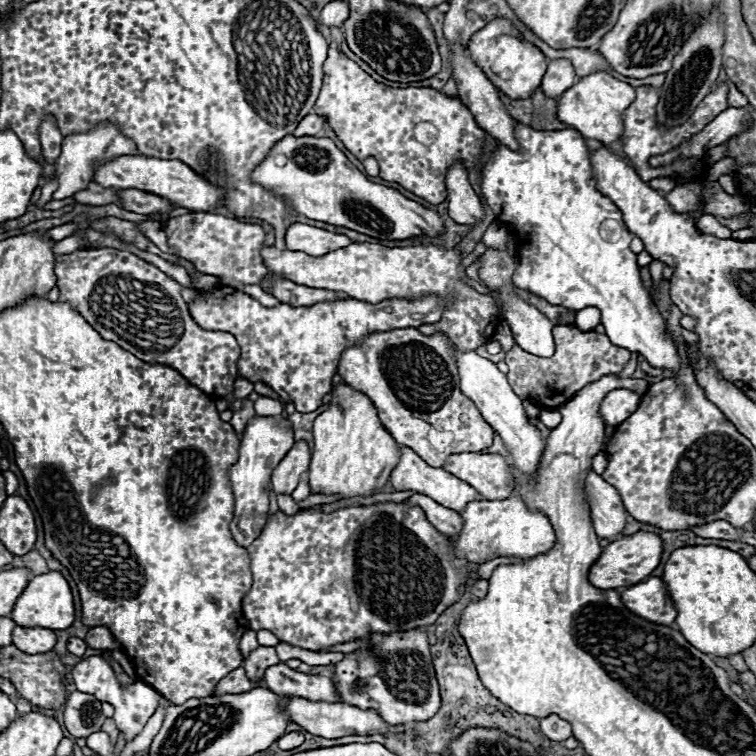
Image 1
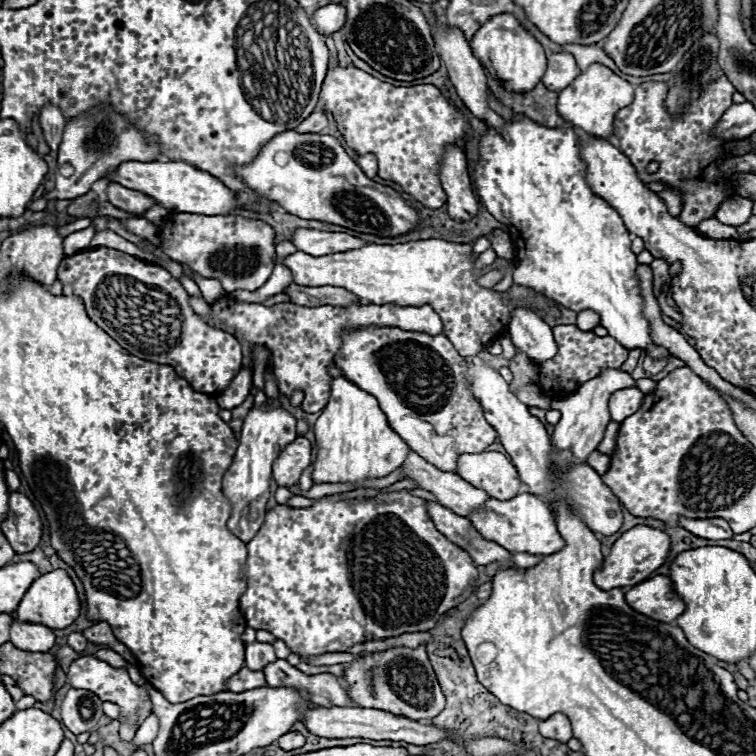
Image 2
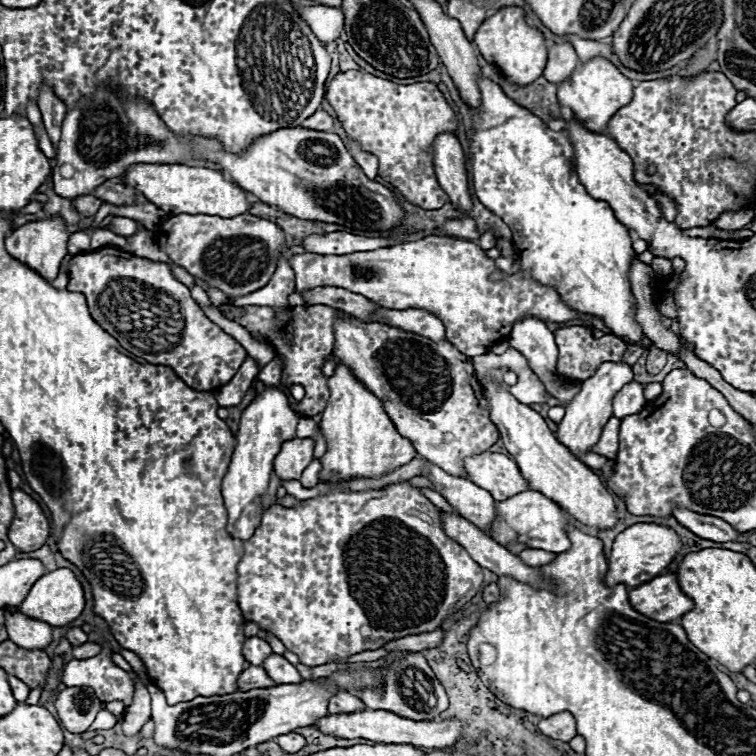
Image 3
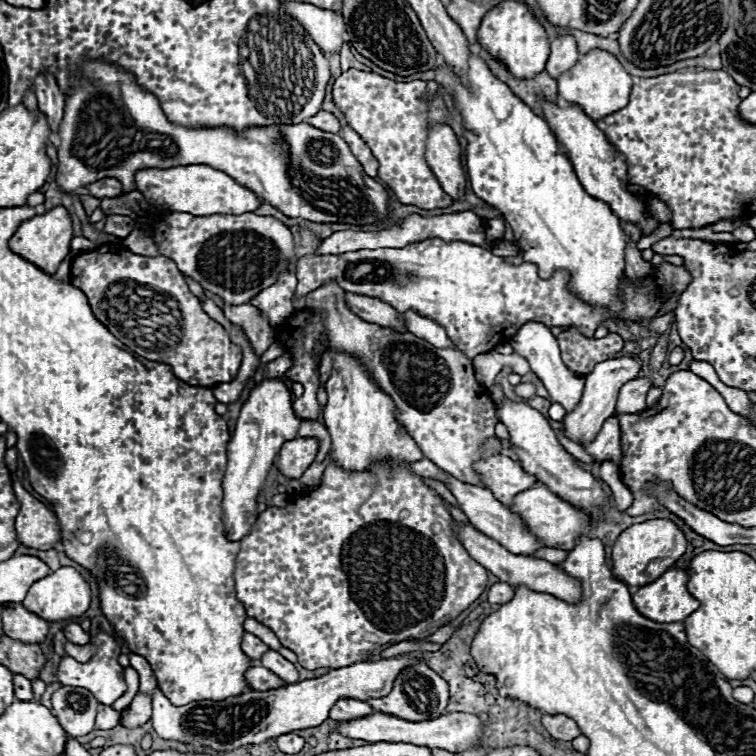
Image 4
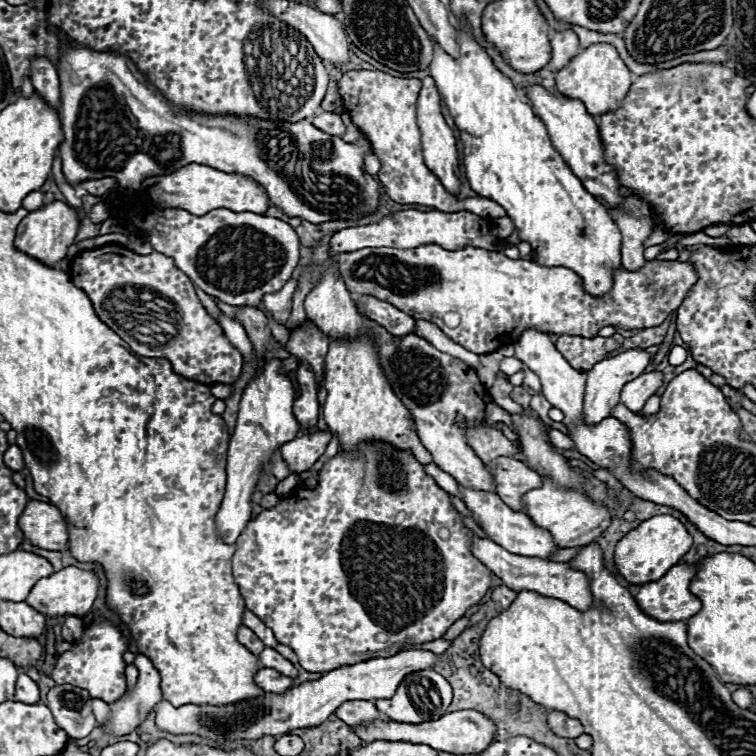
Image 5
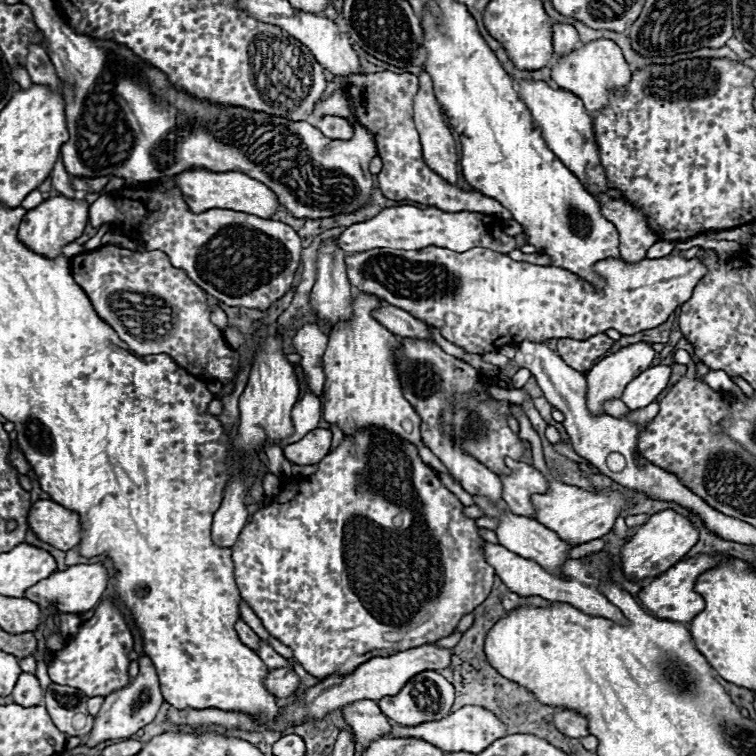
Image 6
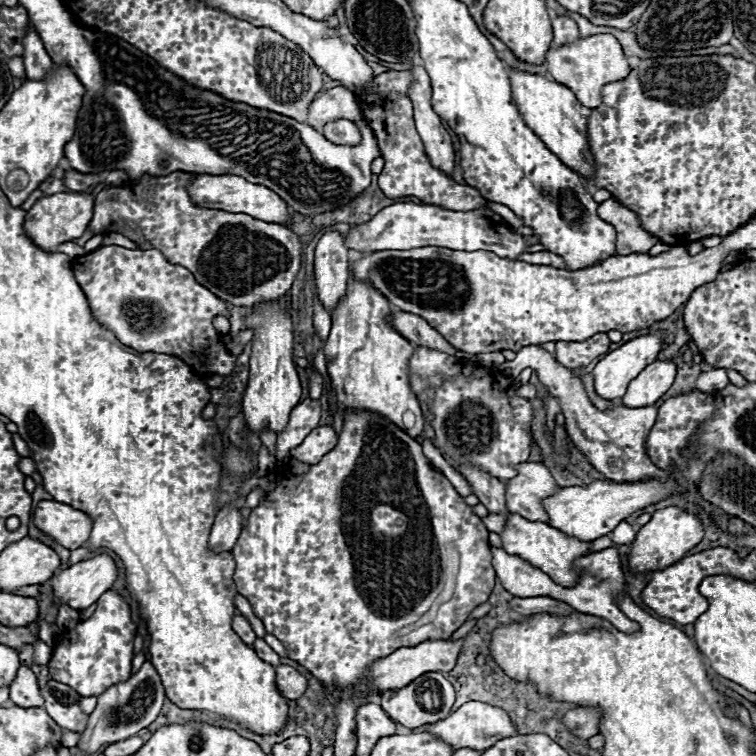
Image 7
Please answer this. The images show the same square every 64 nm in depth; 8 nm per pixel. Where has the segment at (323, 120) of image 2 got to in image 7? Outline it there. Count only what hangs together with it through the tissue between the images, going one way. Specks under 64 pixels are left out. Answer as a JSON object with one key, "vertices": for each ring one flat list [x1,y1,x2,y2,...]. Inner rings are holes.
{"vertices":[[334,120,334,122,328,122,322,130,322,134,326,138,330,138,330,142,342,142,342,144,354,144,354,142,360,142,360,134,358,134,358,128,352,120]]}

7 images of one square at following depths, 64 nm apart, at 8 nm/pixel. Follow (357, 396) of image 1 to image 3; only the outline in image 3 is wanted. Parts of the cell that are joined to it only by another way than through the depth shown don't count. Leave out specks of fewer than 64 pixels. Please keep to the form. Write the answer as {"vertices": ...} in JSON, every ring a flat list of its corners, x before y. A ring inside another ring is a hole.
{"vertices":[[336,366,336,374,328,378,328,388,330,398,320,420,320,430,326,440,326,454,320,458,320,482,328,482,332,478,350,480,384,476,416,458,416,450,412,448,412,444,396,432,394,424,384,412,382,400,378,400,370,390,366,390,346,366]]}

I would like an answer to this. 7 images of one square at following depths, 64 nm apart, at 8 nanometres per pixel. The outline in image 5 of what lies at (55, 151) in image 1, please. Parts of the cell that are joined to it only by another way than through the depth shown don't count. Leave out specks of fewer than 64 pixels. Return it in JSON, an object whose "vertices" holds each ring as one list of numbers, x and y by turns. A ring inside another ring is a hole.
{"vertices":[[46,58,34,60,34,66,32,66,32,84,34,84,36,94,52,110,56,110,60,114,60,82,58,82,56,68]]}

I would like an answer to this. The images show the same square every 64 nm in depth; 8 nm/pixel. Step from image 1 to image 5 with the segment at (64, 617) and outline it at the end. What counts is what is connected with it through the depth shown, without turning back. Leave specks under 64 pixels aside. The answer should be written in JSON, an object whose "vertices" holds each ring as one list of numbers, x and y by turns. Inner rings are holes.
{"vertices":[[66,566,58,572,54,572,52,576,46,576,42,580,38,580,26,602,36,609,38,612,44,614,44,616,84,616,90,612,92,608,92,602,96,600,96,594,98,594,98,578,94,572,88,572,88,570,80,570,80,568,74,568,74,566]]}

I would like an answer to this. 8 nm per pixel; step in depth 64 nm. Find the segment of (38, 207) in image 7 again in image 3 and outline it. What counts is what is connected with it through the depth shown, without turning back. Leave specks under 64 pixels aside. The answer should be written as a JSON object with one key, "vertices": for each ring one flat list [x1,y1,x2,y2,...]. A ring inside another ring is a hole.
{"vertices":[[48,218,48,220,38,220,38,222,28,222,24,226,20,226,18,230,12,232,12,236,6,238,4,246,6,246,6,252,26,264,28,268,32,268,36,274,40,274,44,280,52,282,56,276,58,276,58,268,60,268,60,262,64,260,64,256,68,254,66,252,66,242,68,242,68,230,62,222,62,218]]}

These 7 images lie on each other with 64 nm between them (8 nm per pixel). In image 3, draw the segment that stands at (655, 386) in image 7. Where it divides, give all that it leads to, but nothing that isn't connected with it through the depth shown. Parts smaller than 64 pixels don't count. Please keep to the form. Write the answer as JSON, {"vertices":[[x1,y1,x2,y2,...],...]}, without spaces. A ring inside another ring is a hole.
{"vertices":[[630,382,626,384,612,400,612,406,614,406,614,416,616,418,624,418,624,416,630,416,630,414,638,414,638,410,642,410,642,406,646,404,646,398,644,398,644,388,640,382]]}

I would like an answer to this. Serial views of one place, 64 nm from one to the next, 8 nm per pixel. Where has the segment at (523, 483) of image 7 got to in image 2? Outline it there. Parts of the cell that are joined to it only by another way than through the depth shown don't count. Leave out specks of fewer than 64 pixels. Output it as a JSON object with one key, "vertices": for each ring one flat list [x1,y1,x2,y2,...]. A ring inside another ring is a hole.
{"vertices":[[500,452,462,454,456,460,456,474,498,500,514,498,522,490,514,464]]}

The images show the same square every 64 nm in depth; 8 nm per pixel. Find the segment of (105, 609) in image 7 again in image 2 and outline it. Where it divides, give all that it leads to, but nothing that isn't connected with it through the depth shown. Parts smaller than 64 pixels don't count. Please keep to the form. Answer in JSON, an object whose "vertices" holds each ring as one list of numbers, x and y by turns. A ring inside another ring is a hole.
{"vertices":[[82,656,82,658,74,660,70,664,70,670,68,670,68,682,72,684,72,688,90,690,100,700,108,700,108,702,118,704,120,706,120,716,118,716,120,722,128,722,128,724,140,726,152,714,152,702,150,702,148,688,142,688,142,686,134,684,128,678,128,672,124,672,122,668,112,668,110,664,106,664,104,660,94,658,94,656],[74,670,80,670,80,672,74,672]]}

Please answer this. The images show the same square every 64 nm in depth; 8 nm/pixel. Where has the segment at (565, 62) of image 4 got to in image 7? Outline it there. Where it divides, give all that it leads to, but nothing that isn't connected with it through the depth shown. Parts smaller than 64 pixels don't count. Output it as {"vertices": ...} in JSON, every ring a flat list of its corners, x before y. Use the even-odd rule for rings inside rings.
{"vertices":[[566,16,552,18,552,28,554,28,554,48,572,44,572,42,576,42,580,38,576,22,566,18]]}

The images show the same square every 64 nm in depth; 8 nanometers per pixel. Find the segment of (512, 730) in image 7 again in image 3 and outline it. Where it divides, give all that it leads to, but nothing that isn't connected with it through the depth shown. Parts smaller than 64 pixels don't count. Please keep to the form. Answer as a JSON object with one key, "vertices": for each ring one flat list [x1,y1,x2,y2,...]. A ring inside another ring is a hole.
{"vertices":[[358,710,358,712,346,712,346,714,326,714,318,718,314,724,322,734,336,736,336,738,366,738,372,742,386,742,386,744,412,744,416,748,448,748,458,742,462,724,458,720,444,720,444,722,416,722,402,716,396,716,394,712,386,710]]}

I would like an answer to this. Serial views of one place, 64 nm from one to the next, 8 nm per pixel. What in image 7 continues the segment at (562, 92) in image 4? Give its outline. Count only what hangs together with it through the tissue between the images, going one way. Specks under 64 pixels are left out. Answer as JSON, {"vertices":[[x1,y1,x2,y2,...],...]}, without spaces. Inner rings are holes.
{"vertices":[[596,34,580,38,578,42,572,42,568,46,550,48,546,64,550,76,570,88,586,108,598,108,602,104,602,88,610,82,620,82,630,74,630,66,622,52,622,46,610,34]]}

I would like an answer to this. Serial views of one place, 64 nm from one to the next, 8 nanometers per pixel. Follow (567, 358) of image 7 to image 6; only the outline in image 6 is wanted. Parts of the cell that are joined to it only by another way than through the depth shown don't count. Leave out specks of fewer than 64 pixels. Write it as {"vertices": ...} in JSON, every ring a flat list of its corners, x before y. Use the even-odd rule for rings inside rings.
{"vertices":[[596,334,588,340,560,338,558,340,558,354,574,370,586,372,586,370,590,370,590,366,594,366,596,360,606,356,606,352,612,346,614,346,614,340,608,338,606,334]]}

